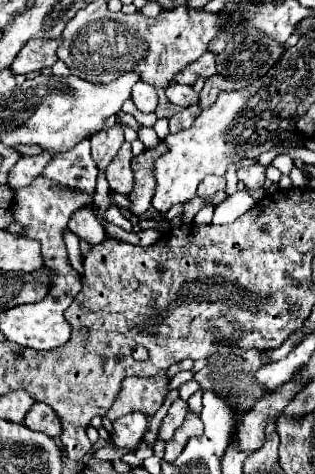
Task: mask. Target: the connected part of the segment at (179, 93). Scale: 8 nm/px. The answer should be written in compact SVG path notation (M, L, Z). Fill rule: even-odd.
M173 85L173 87L167 87L165 93L171 103L181 107L189 107L199 101L199 93L193 89L193 85Z

